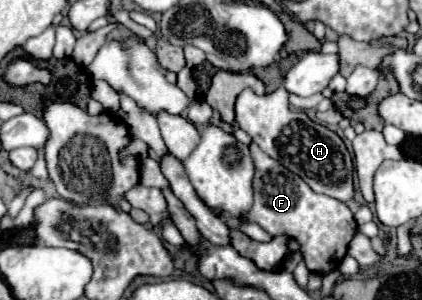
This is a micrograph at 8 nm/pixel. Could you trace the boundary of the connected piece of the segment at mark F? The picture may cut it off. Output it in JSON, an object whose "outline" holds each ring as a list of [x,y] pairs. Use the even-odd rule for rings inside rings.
{"outline":[[[251,142],[251,152],[255,160],[255,202],[247,214],[247,220],[259,224],[271,236],[287,234],[289,238],[297,240],[301,244],[303,260],[311,272],[327,274],[335,270],[357,230],[351,210],[331,196],[315,194],[297,174],[289,172],[275,158],[267,156],[255,142]]]}

